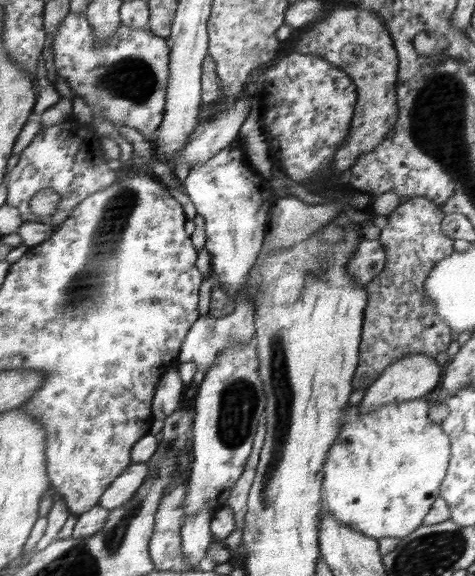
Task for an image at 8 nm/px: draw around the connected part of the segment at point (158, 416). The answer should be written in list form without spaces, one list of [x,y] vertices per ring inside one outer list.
[[[177,368],[171,369],[162,376],[154,390],[153,416],[156,421],[166,421],[170,415],[174,415],[179,409],[178,402],[182,398],[182,390],[184,384],[178,376]]]

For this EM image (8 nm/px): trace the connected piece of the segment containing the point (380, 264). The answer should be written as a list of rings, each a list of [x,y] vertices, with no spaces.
[[[375,235],[358,243],[357,250],[354,251],[353,258],[348,262],[349,275],[353,279],[366,286],[375,276],[378,276],[384,268],[386,253],[383,246]]]

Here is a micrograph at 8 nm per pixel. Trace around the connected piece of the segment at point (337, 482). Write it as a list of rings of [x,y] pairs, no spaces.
[[[424,397],[385,404],[378,411],[359,415],[346,423],[325,463],[324,490],[331,517],[377,539],[401,539],[412,534],[424,524],[425,516],[439,498],[438,488],[442,485],[450,460],[451,444],[448,438],[438,424],[428,420],[428,402]]]

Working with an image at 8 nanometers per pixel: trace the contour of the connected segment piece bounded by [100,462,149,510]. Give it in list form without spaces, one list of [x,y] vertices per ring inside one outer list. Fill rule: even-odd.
[[[140,462],[133,465],[115,480],[115,484],[104,494],[101,505],[114,510],[130,502],[141,486],[146,482],[146,475],[149,473],[149,464]]]

